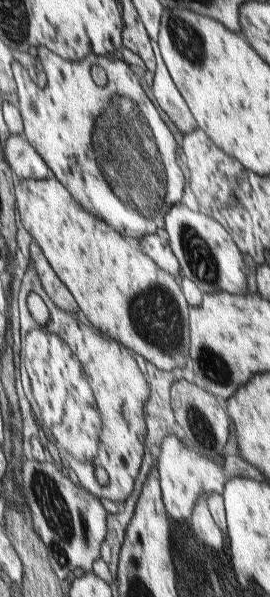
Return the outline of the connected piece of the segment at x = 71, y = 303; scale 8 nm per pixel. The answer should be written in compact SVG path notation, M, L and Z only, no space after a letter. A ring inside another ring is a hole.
M32 241L29 246L30 261L39 274L46 294L66 312L79 313L80 307L72 291L64 284L64 281L55 273L41 246Z

